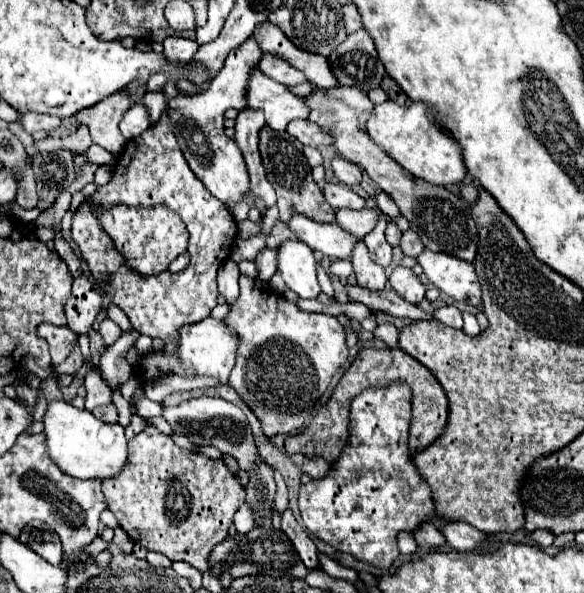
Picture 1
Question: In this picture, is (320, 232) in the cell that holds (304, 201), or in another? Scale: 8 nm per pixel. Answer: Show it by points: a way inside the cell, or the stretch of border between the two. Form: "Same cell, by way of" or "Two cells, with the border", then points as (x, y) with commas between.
Two cells, with the border (286, 224), (290, 221), (290, 218), (294, 214), (305, 215), (305, 217), (308, 217), (313, 221), (318, 221), (321, 223), (334, 222)

